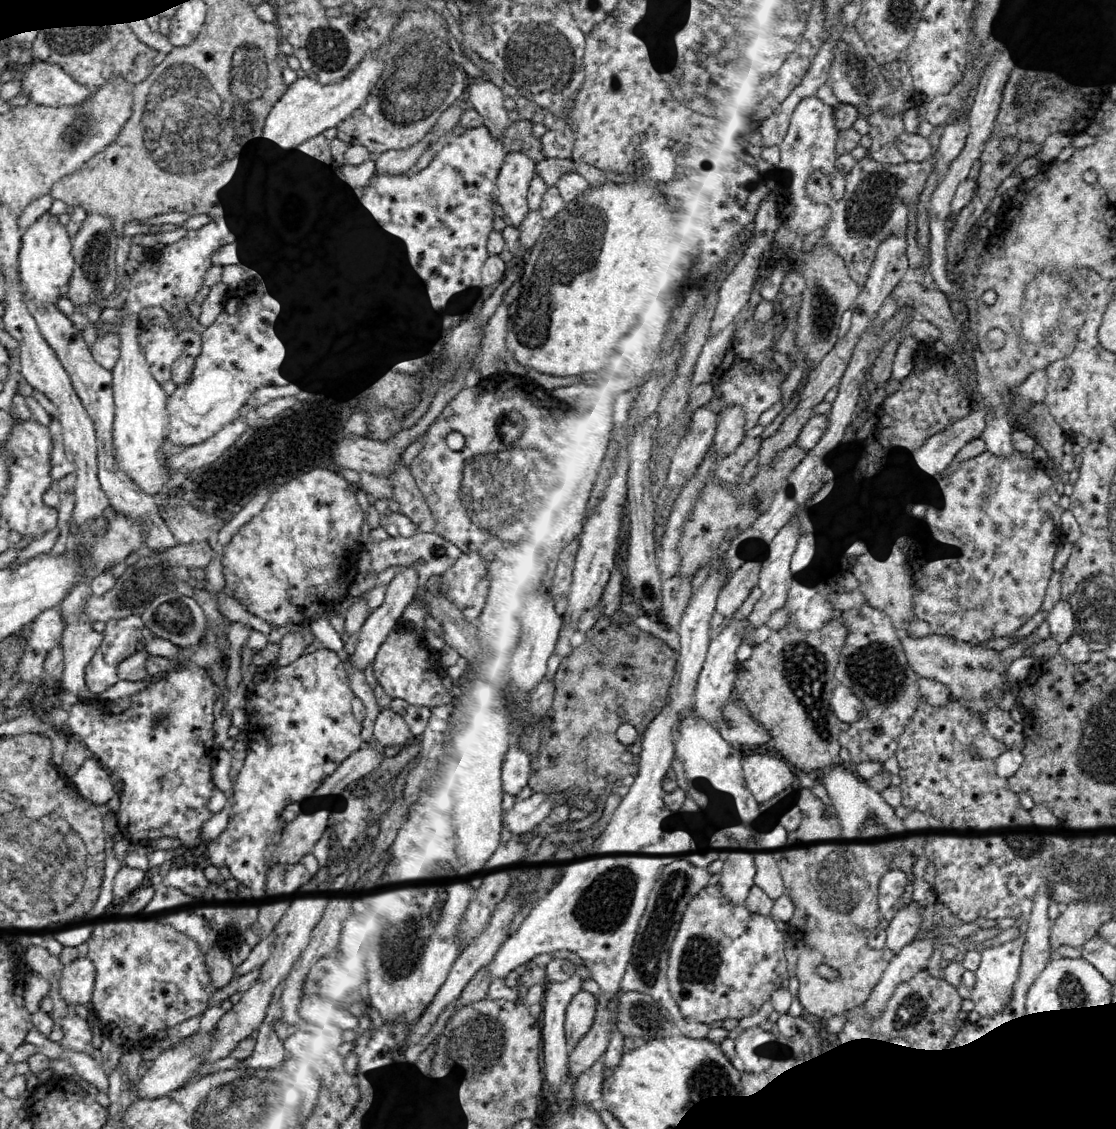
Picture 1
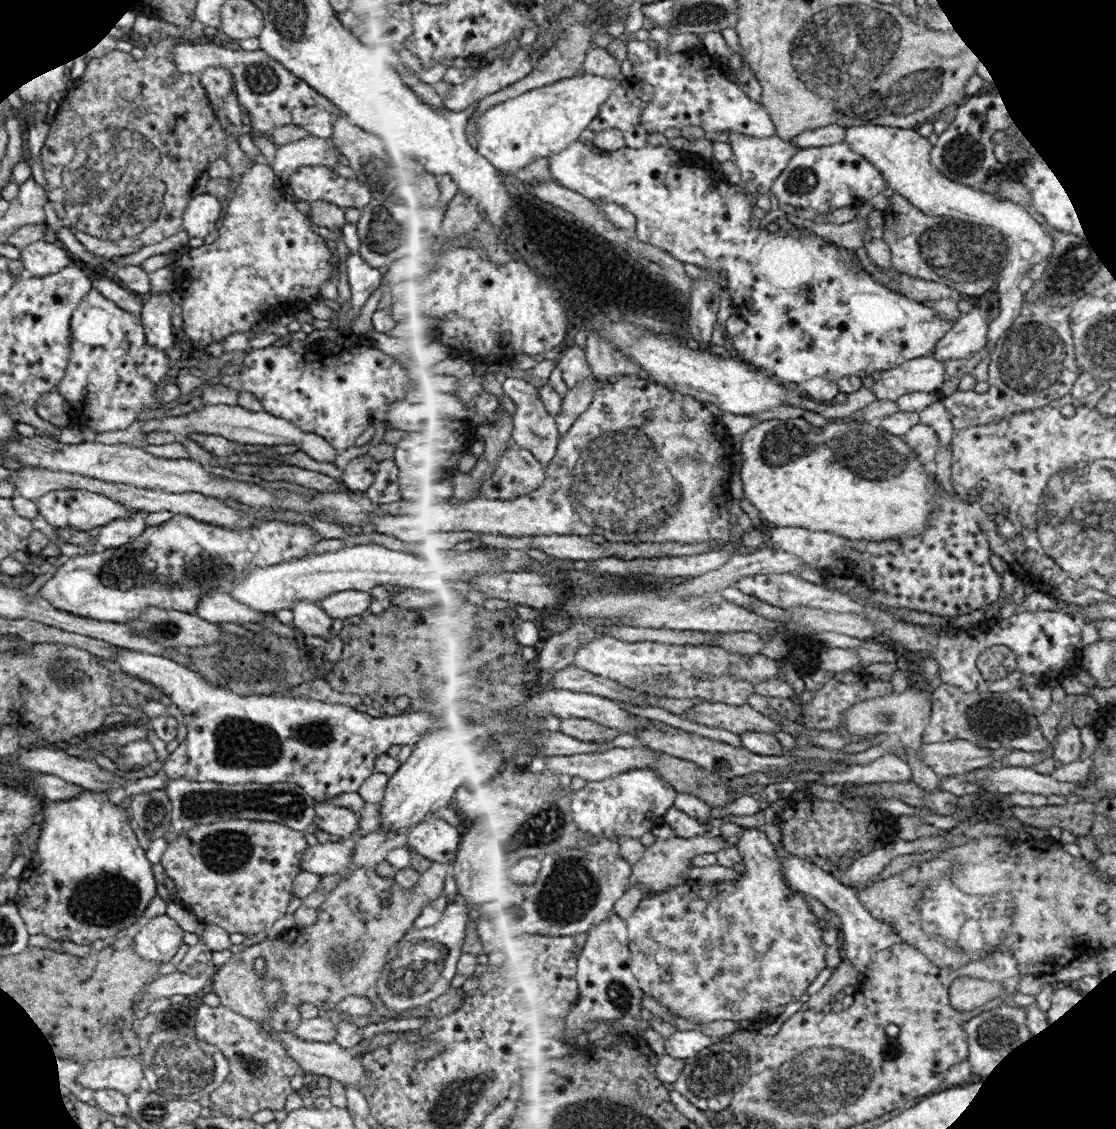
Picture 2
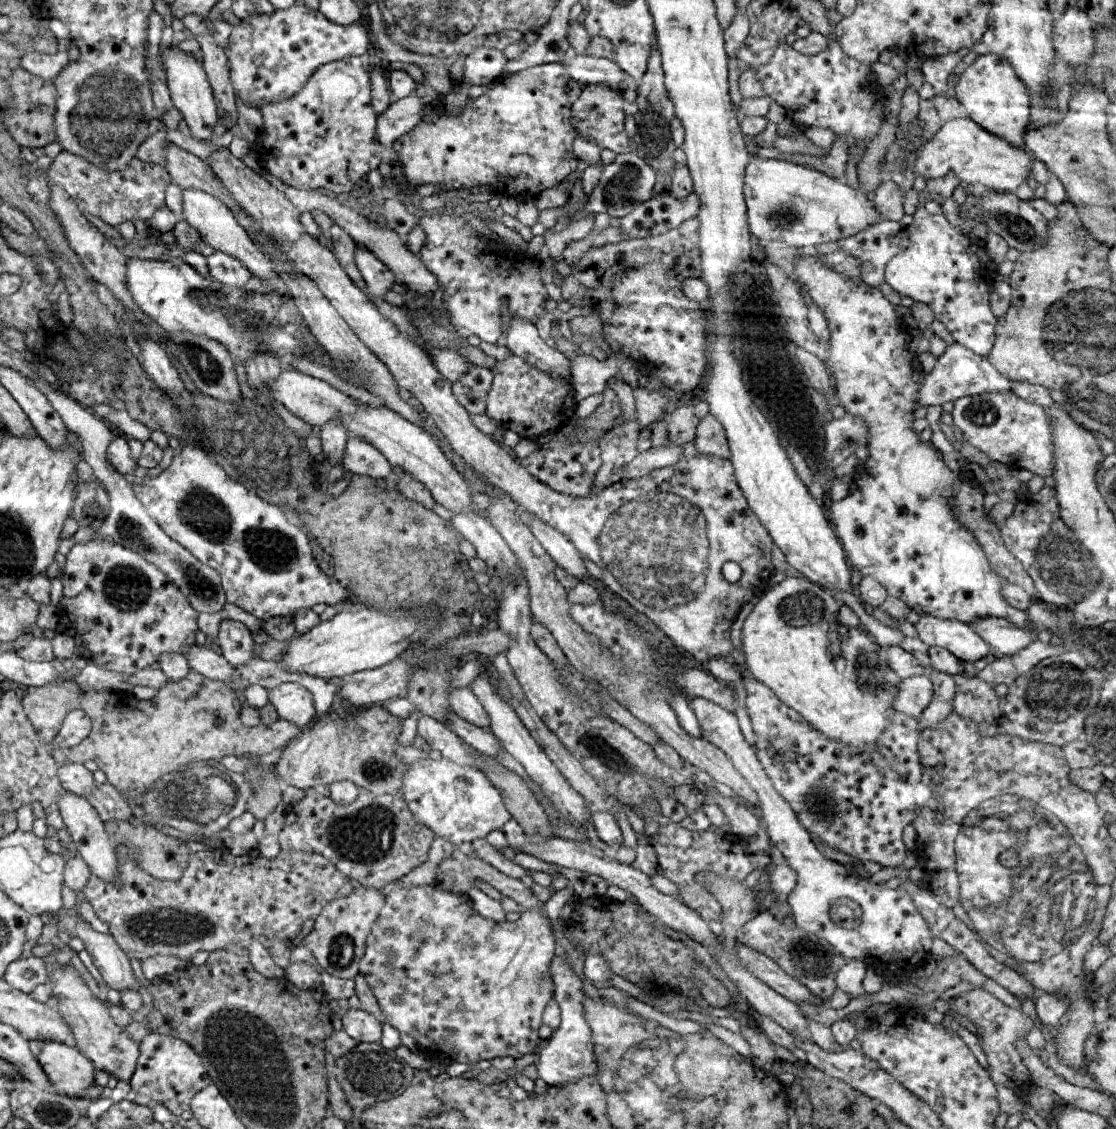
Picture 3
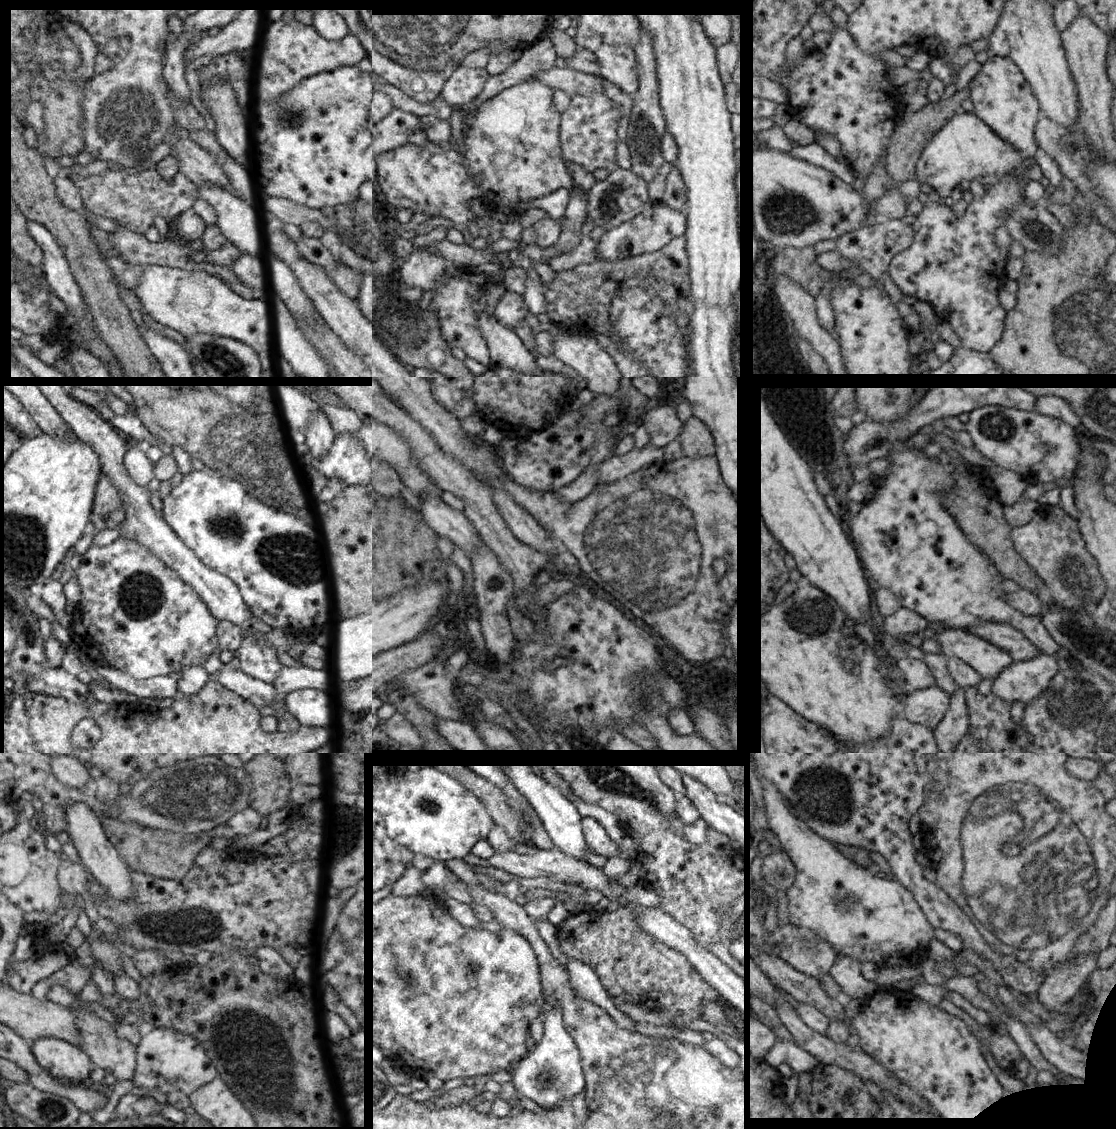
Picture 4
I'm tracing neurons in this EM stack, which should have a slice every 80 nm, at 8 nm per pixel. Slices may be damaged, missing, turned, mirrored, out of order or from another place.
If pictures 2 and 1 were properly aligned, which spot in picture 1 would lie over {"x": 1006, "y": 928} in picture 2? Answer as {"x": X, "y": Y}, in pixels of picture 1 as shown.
{"x": 1070, "y": 275}

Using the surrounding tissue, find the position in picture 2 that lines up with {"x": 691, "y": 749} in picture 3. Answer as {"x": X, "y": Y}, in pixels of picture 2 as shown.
{"x": 775, "y": 624}

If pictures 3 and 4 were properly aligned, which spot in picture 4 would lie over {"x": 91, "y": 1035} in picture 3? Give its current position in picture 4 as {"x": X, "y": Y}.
{"x": 91, "y": 1032}

